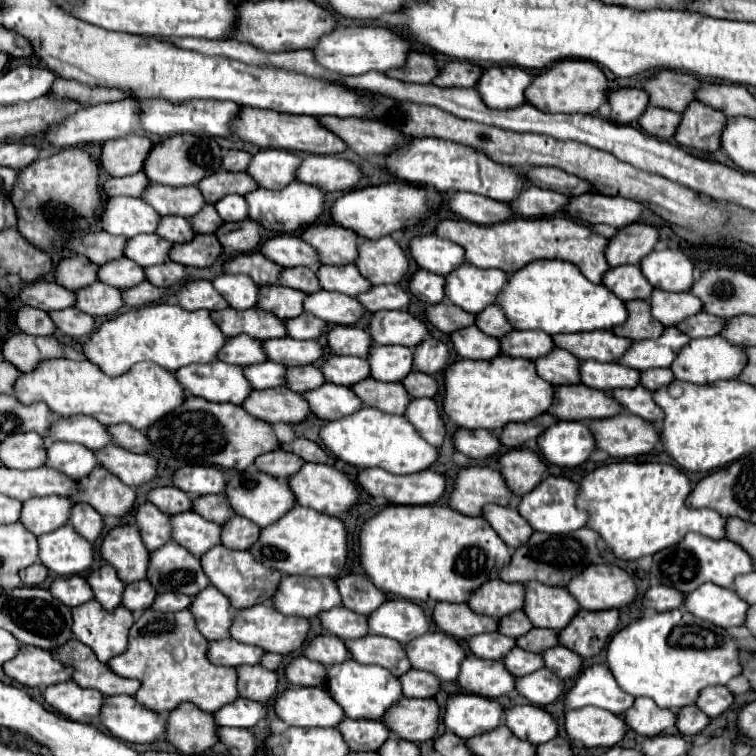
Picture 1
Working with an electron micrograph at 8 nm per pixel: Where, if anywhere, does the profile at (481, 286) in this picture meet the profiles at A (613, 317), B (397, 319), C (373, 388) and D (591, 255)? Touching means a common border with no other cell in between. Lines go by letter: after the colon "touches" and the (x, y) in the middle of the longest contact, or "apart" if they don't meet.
A: touches (501, 290)
B: apart
C: apart
D: touches (487, 268)

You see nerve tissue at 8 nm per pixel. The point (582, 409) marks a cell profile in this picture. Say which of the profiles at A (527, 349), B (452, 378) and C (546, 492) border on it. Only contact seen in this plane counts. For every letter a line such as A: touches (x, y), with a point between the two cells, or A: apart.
A: apart
B: touches (552, 400)
C: apart

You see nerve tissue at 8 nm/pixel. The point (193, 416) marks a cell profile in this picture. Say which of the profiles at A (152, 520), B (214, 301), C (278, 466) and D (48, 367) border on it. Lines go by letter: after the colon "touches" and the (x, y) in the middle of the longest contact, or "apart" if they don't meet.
A: apart
B: apart
C: touches (264, 453)
D: touches (167, 413)

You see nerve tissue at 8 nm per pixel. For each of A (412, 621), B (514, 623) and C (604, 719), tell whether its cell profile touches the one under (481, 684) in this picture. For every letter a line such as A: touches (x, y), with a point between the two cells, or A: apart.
A: apart
B: apart
C: apart

